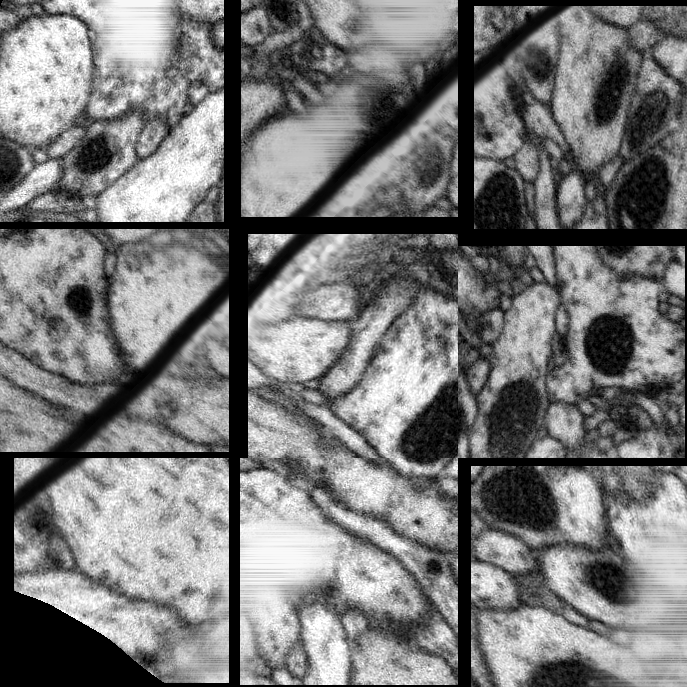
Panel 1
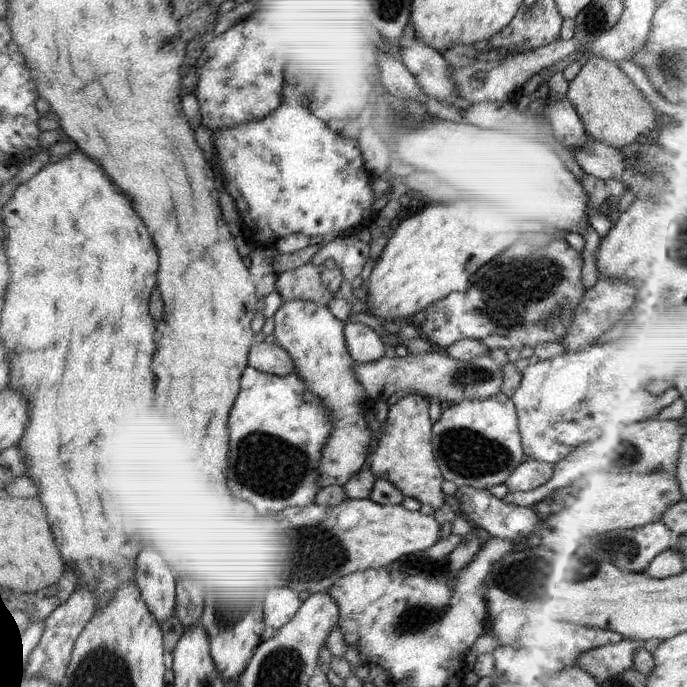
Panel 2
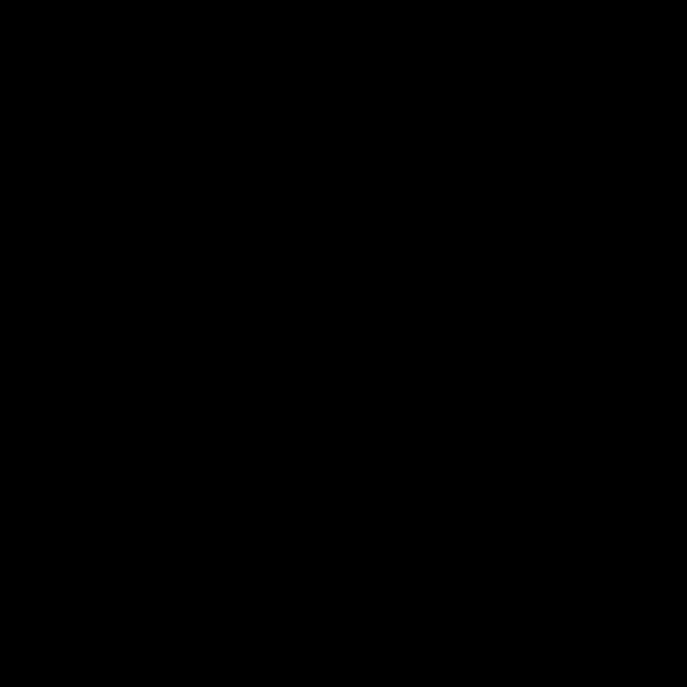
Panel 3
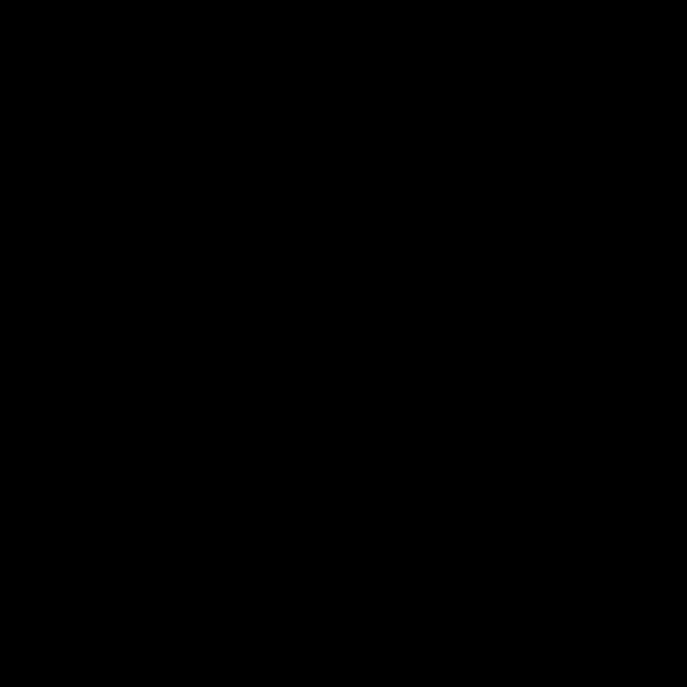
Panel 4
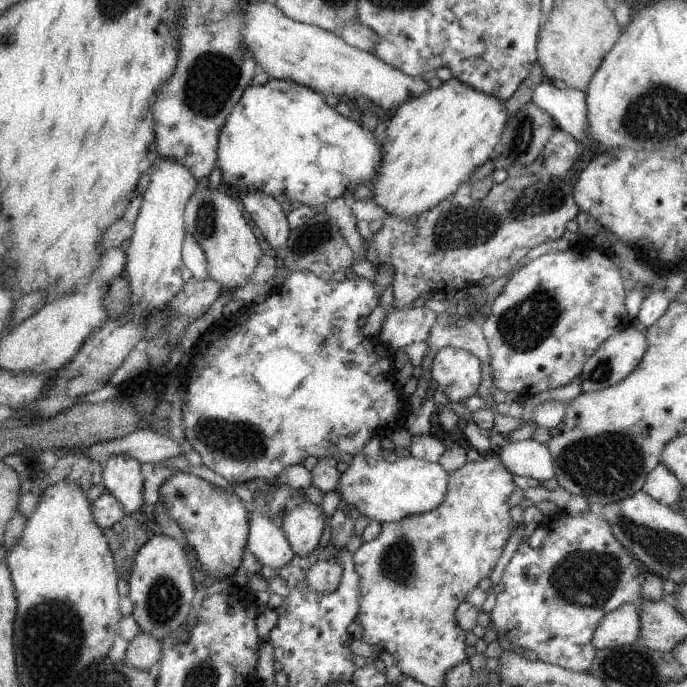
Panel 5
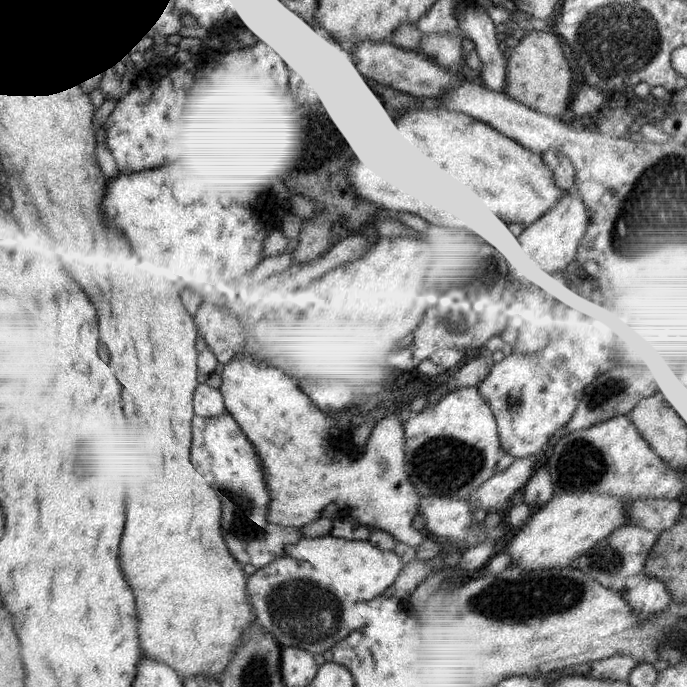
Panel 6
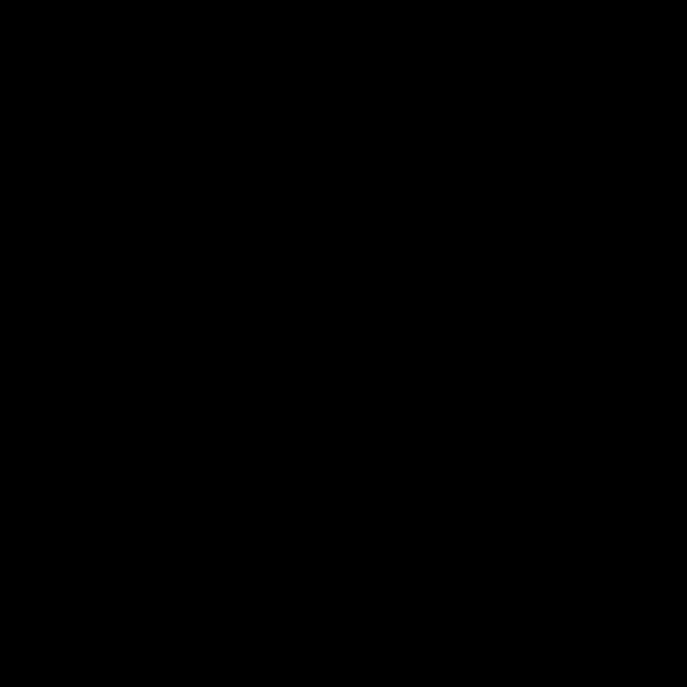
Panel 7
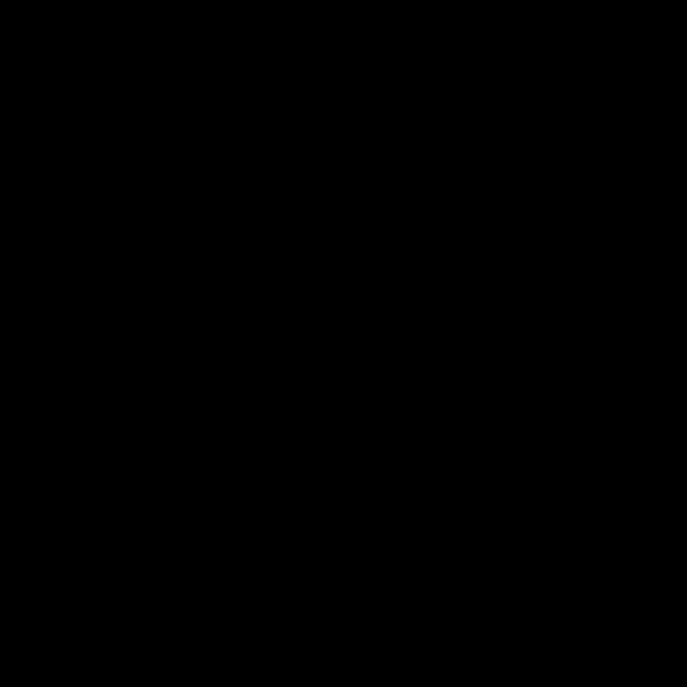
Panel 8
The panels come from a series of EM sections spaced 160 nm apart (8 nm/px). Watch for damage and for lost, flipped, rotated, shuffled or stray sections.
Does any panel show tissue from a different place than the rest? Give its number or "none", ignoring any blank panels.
none

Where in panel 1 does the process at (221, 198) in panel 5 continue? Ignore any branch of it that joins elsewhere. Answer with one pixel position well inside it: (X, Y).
(290, 354)

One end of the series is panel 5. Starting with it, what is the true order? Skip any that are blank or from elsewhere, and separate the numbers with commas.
5, 1, 2, 6

